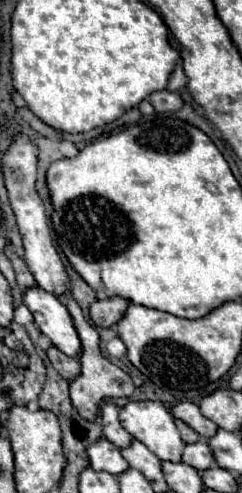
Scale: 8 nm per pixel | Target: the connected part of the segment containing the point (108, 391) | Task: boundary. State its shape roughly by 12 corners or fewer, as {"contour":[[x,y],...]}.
{"contour":[[71,293],[63,303],[81,339],[81,373],[69,383],[83,419],[107,397],[129,397],[131,377],[101,355],[99,335]]}

